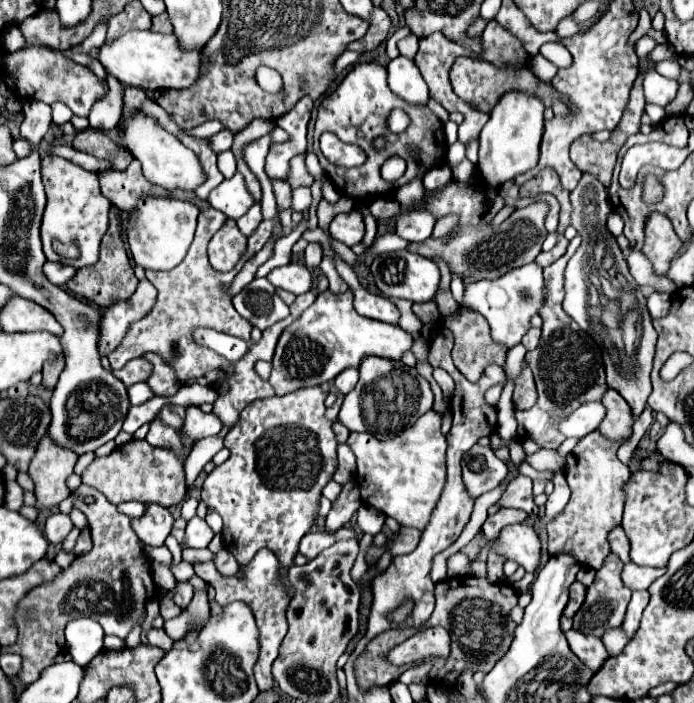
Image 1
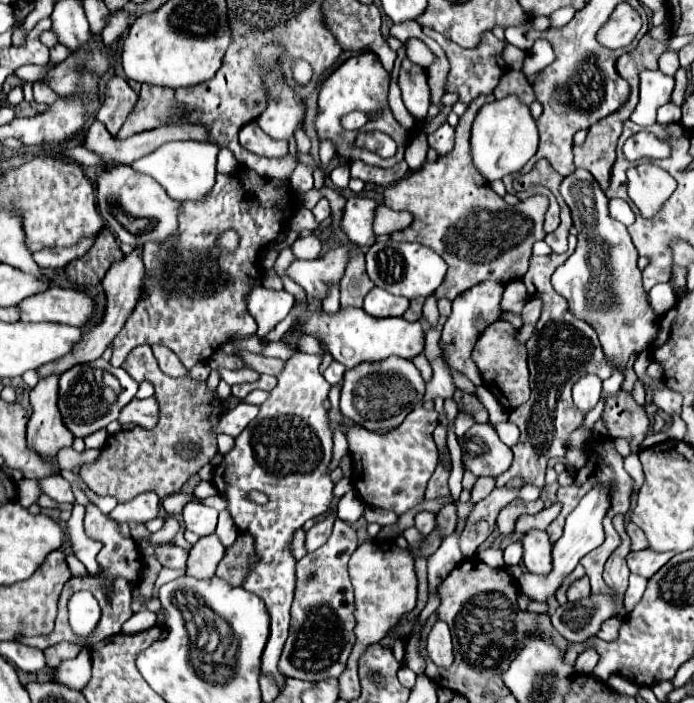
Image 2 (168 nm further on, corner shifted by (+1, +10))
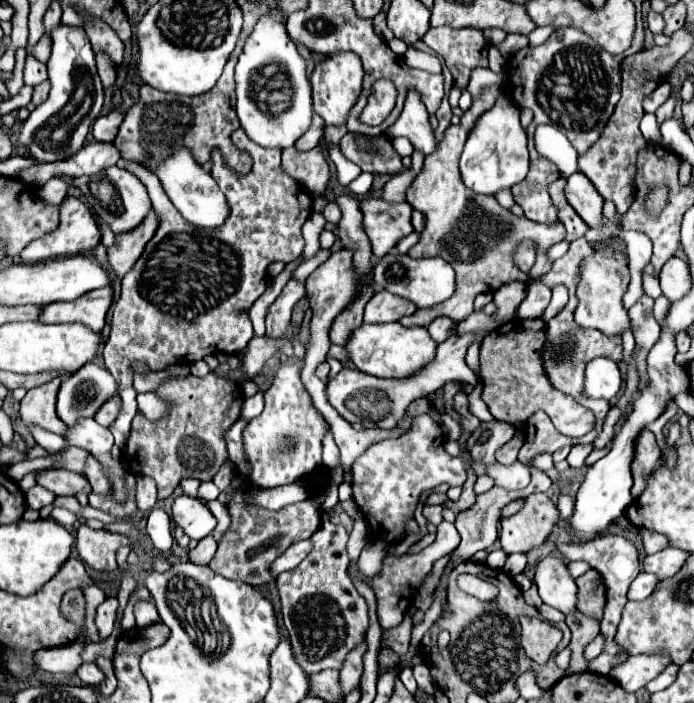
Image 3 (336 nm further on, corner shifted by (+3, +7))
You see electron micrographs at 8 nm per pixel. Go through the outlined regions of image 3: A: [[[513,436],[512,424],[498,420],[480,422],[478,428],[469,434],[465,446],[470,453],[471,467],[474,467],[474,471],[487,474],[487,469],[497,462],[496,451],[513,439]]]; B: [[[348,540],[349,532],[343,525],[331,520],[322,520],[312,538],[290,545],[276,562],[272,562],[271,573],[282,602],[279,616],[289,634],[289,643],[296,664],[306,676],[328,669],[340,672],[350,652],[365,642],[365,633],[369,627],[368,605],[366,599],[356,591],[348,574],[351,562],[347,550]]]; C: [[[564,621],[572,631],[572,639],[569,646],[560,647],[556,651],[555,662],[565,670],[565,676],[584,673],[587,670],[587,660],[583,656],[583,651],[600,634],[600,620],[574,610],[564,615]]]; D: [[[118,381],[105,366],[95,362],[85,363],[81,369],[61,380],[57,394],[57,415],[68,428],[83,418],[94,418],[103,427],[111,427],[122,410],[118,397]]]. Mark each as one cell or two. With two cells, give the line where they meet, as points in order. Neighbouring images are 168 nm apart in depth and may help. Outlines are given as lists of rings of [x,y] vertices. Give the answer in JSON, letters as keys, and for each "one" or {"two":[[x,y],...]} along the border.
{"A":"one","B":{"two":[[311,538],[312,548],[308,554],[296,566],[284,570],[274,577]]},"C":{"two":[[569,646],[572,656],[570,658],[570,666],[565,670]]},"D":{"two":[[117,396],[112,396],[93,417]]}}

